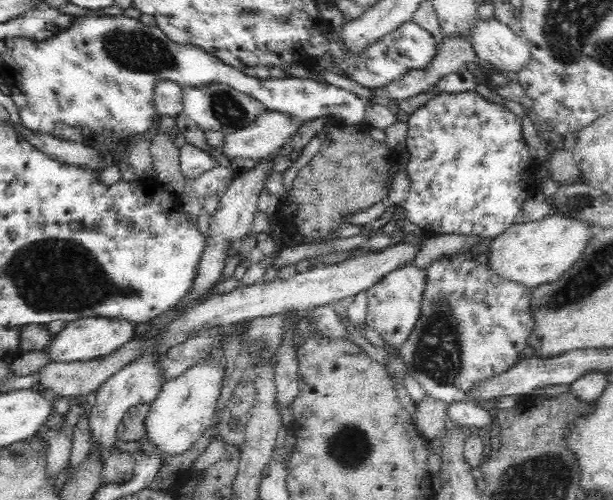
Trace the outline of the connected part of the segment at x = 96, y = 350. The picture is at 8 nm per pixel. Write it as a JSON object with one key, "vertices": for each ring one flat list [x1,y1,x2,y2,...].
{"vertices":[[86,317,68,321,66,326,55,336,54,342,46,348,52,361,87,361,100,358,116,350,120,350,124,344,135,339,136,323,130,319,113,319,106,317]]}

